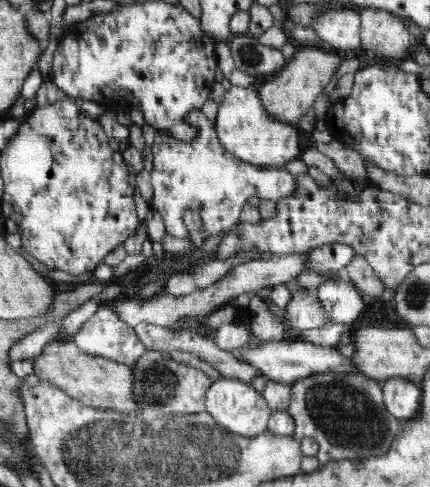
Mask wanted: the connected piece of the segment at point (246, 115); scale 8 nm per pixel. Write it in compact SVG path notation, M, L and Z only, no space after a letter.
M231 86L226 90L223 102L218 104L217 120L215 120L217 135L220 143L239 160L243 162L268 168L285 168L285 164L291 160L301 158L301 148L299 147L299 134L297 127L290 126L289 123L281 123L274 120L265 111L265 107L261 106L261 100L258 96L258 89L249 86L242 88L241 86Z

